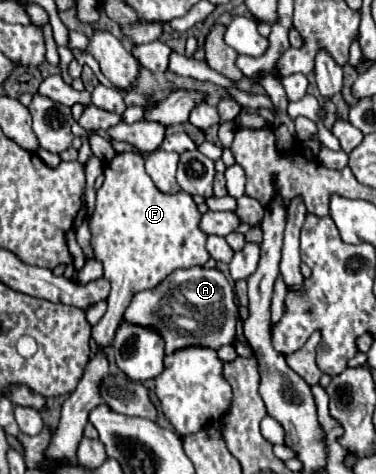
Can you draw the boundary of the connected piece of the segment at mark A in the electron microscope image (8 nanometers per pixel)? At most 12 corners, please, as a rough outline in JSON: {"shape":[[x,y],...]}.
{"shape":[[218,268],[138,292],[126,322],[166,354],[234,344],[238,308]]}

